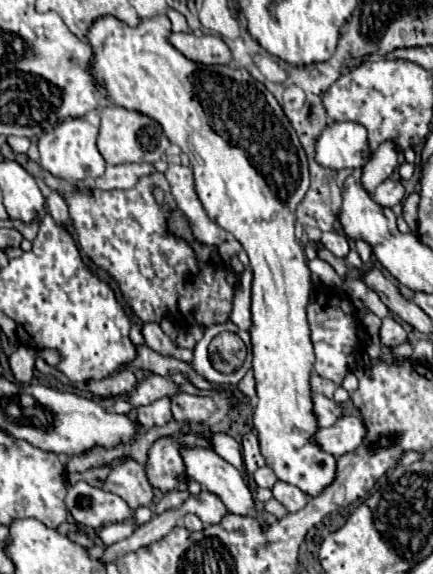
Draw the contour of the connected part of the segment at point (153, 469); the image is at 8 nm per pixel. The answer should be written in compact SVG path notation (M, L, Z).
M184 434L180 438L158 438L148 452L146 462L146 476L154 488L168 494L168 490L188 490L188 482L182 482L184 458L180 454L182 446L204 446L212 448L212 444L196 434Z

